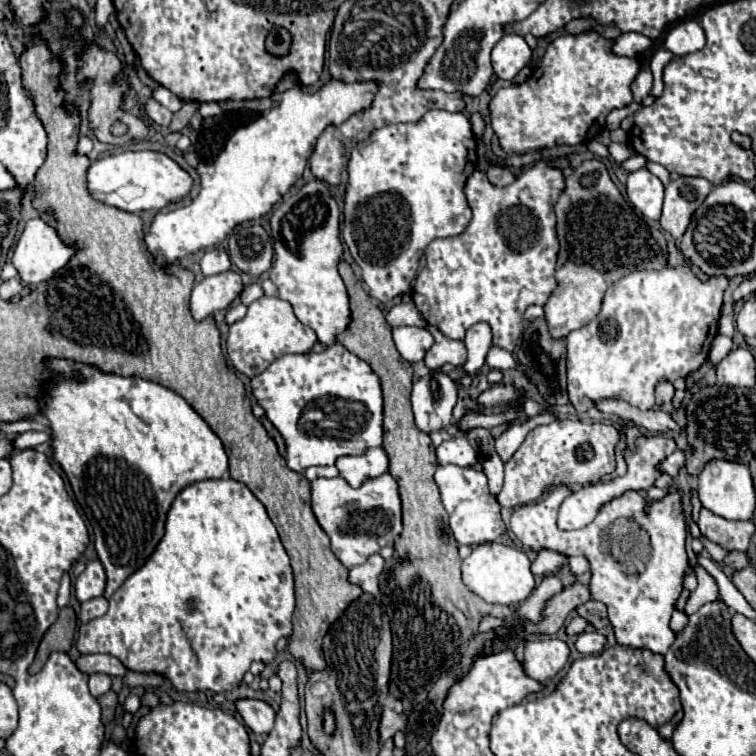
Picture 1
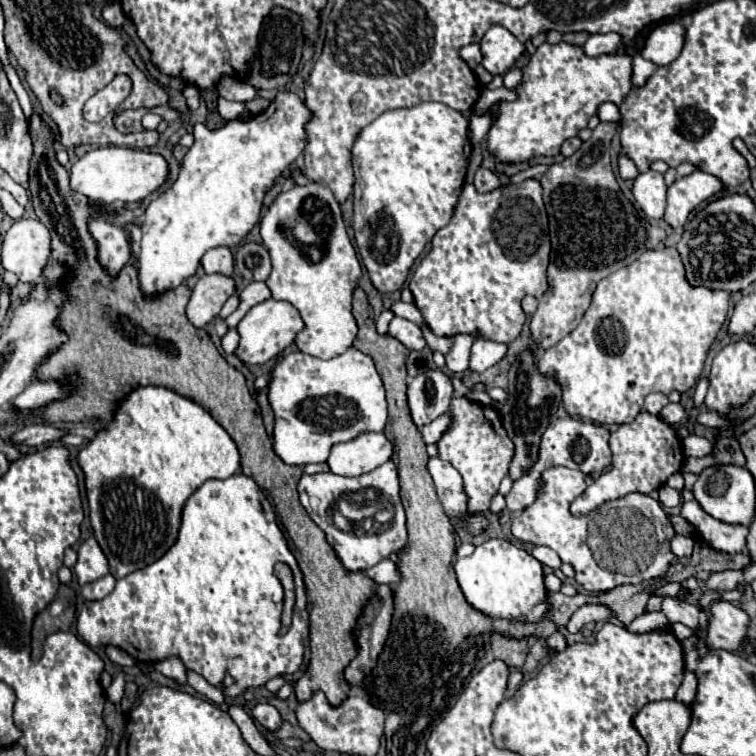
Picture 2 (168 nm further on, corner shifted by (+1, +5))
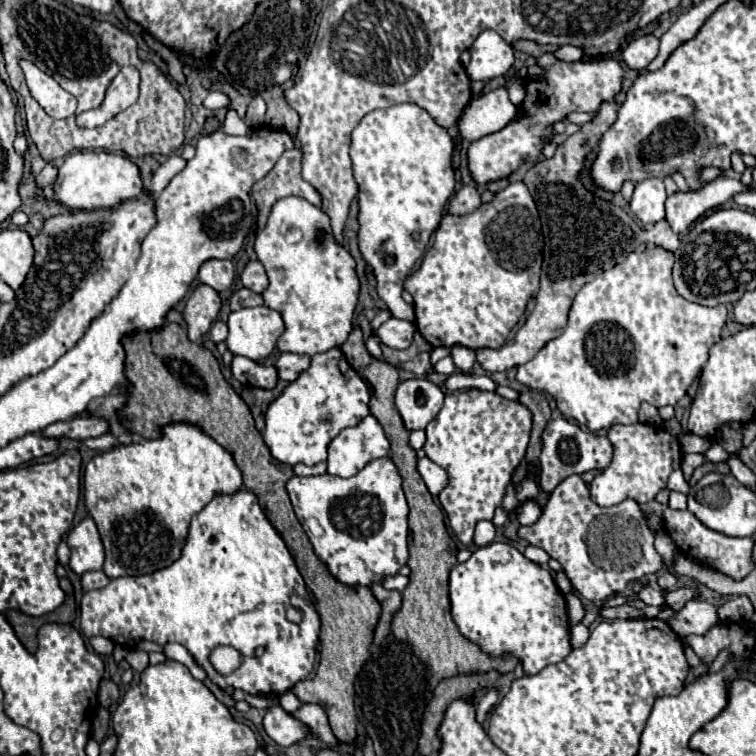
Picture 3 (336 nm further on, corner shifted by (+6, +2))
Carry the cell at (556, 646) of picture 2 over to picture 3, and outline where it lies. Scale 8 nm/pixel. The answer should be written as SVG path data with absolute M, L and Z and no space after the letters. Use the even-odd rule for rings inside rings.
M490 543L486 547L478 547L468 561L454 565L450 571L450 609L454 623L466 639L478 643L492 657L514 653L520 657L528 675L538 673L550 663L562 661L572 651L566 601L560 595L552 575L508 543Z

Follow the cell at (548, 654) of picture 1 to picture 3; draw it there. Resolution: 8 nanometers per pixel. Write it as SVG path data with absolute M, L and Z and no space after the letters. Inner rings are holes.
M498 687L488 689L488 691L480 697L480 701L478 701L478 709L476 709L476 719L478 719L480 723L484 723L488 711L494 707L496 701L498 701Z

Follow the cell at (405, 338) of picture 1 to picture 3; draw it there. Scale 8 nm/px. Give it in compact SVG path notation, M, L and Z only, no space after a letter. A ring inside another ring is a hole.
M390 317L386 323L378 327L378 337L384 345L394 349L406 349L416 333L416 325L412 321L402 321L396 317Z

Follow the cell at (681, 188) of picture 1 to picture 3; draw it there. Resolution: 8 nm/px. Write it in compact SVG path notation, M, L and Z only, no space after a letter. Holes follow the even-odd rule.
M720 175L696 191L676 191L666 199L666 221L674 233L684 233L708 209L714 209L748 189L750 187L742 185L738 179Z

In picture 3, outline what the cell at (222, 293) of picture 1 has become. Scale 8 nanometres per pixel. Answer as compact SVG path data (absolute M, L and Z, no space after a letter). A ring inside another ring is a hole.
M200 283L192 291L184 307L184 321L188 325L190 341L196 341L196 343L202 341L202 337L210 331L210 325L214 323L220 311L220 305L222 305L220 295L212 287Z

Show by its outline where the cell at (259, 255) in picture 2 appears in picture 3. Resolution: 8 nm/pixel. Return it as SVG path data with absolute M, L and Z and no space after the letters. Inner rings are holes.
M258 259L248 261L248 265L244 267L240 279L242 279L244 287L250 289L250 291L254 291L254 293L262 293L268 287L268 277L266 277L264 265Z

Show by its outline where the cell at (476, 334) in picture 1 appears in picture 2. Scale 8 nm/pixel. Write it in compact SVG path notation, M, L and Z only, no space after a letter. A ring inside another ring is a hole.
M459 334L453 338L451 350L445 354L447 368L451 372L465 372L469 368L469 352L471 352L473 340L475 338L469 334Z

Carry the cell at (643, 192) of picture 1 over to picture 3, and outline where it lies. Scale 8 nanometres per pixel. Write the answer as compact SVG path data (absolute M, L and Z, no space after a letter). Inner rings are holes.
M652 177L636 183L629 207L642 223L656 223L664 219L664 201L666 191L662 179Z

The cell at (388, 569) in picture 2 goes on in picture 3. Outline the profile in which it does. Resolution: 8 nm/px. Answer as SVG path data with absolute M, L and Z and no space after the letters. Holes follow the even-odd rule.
M404 575L384 577L384 581L382 581L384 587L388 587L388 589L396 589L396 591L402 591L402 589L406 587L406 583L408 583L408 577L404 577Z

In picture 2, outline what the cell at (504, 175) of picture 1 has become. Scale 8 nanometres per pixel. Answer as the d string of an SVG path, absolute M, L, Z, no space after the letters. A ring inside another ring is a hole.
M479 168L479 170L477 170L473 184L475 184L477 192L491 192L491 190L495 190L495 188L501 186L499 176L497 176L495 172L487 170L487 168Z

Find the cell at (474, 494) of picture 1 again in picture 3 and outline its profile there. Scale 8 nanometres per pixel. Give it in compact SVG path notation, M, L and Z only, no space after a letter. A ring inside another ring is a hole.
M428 457L418 461L418 473L422 475L428 491L432 493L432 497L438 497L440 491L446 487L448 483L448 473L446 469L442 469L440 465L436 465L434 461L430 461Z

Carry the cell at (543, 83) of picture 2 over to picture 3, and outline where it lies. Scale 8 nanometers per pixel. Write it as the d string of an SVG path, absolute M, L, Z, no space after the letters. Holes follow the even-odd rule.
M544 53L538 59L542 69L538 79L526 81L526 97L518 107L516 117L498 133L474 141L468 149L468 163L478 185L508 177L522 163L532 163L542 155L548 135L554 133L554 123L564 121L574 111L598 111L604 101L612 101L622 91L624 69L616 59L590 59L566 63L554 53Z

